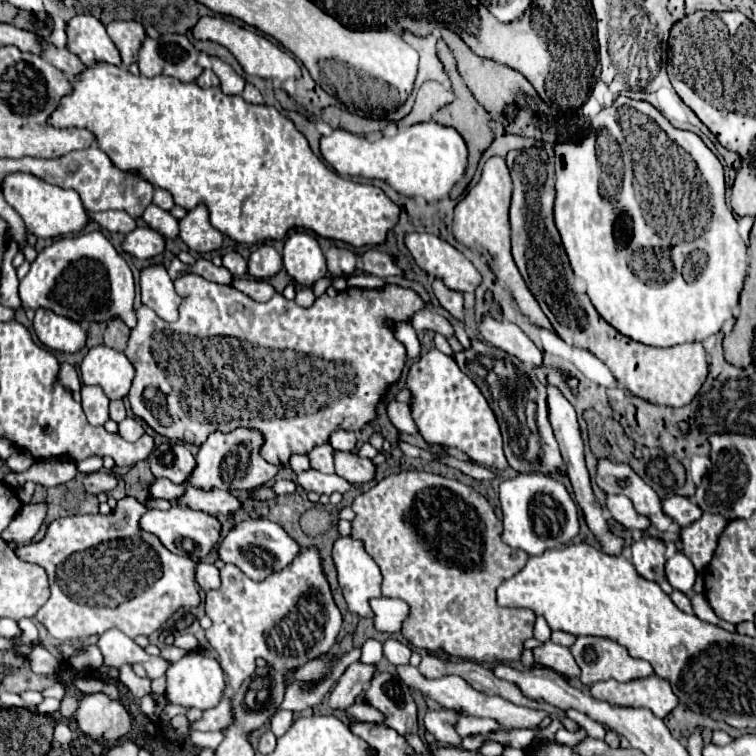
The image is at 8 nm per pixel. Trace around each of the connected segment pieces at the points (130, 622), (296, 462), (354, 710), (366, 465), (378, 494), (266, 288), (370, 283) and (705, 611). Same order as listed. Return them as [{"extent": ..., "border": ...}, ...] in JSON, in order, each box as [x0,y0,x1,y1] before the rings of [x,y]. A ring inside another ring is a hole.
[{"extent":[16,496,200,642],"border":[[[126,496],[118,500],[118,508],[112,512],[114,514],[108,516],[96,514],[58,518],[50,524],[44,540],[18,546],[16,550],[22,560],[38,564],[48,572],[52,596],[44,604],[44,608],[40,608],[36,618],[46,626],[46,630],[54,638],[62,642],[100,636],[110,628],[118,628],[130,638],[136,638],[138,634],[148,636],[156,632],[178,608],[192,608],[200,604],[200,594],[194,582],[196,564],[192,562],[192,558],[168,552],[156,536],[146,534],[138,526],[140,512],[146,512],[146,506],[140,504],[136,498]]]},{"extent":[288,454,309,472],"border":[[[294,454],[294,458],[290,458],[288,466],[290,466],[294,472],[309,470],[309,458],[307,455]]]},{"extent":[348,696,382,722],"border":[[[360,696],[356,700],[356,704],[352,704],[348,708],[348,714],[356,720],[356,722],[380,722],[382,720],[382,714],[378,710],[374,710],[372,706],[366,706],[364,698]]]},{"extent":[334,450,374,484],"border":[[[334,450],[334,466],[336,466],[336,474],[348,480],[350,484],[366,484],[374,478],[372,460],[358,458],[354,452]]]},{"extent":[350,470,536,662],"border":[[[404,470],[386,476],[372,490],[358,494],[352,510],[356,518],[352,520],[350,536],[360,540],[380,566],[384,574],[382,594],[404,600],[410,606],[410,614],[402,622],[402,634],[414,648],[476,662],[520,660],[520,648],[524,650],[524,640],[532,636],[536,616],[524,608],[500,608],[496,604],[496,588],[498,582],[504,582],[526,564],[528,554],[502,542],[502,522],[482,494],[458,480]]]},{"extent":[232,278,276,302],"border":[[[234,278],[232,286],[236,290],[240,290],[240,292],[248,294],[250,298],[258,300],[258,302],[266,302],[266,300],[270,300],[276,294],[274,286],[270,286],[264,280],[254,280],[254,278]]]},{"extent":[346,274,385,289],"border":[[[367,274],[352,275],[347,278],[346,282],[349,288],[382,289],[385,285],[382,278]]]},{"extent":[690,594,736,632],"border":[[[692,594],[692,596],[690,596],[690,602],[692,602],[692,608],[694,608],[694,614],[696,614],[700,620],[710,622],[710,624],[714,624],[714,626],[720,626],[720,628],[724,628],[724,630],[729,632],[736,631],[735,625],[726,622],[726,620],[722,620],[722,618],[718,618],[718,616],[714,614],[714,610],[710,608],[710,604],[708,604],[708,600],[706,600],[704,594]]]}]

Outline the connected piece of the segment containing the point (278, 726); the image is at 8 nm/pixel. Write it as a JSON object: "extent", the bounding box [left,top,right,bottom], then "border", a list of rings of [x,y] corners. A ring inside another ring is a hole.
{"extent":[272,710,294,736],"border":[[[278,710],[276,712],[276,716],[272,718],[272,732],[276,734],[276,736],[282,736],[288,728],[290,728],[290,724],[294,722],[294,712],[290,712],[290,710]]]}

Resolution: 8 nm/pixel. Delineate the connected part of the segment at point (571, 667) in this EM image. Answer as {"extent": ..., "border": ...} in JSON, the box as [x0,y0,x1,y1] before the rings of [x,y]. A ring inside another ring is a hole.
{"extent":[532,642,580,678],"border":[[[544,642],[542,646],[534,648],[532,652],[534,652],[536,664],[548,664],[550,670],[556,670],[558,674],[562,674],[566,678],[580,676],[580,668],[566,646],[560,646],[554,642]]]}

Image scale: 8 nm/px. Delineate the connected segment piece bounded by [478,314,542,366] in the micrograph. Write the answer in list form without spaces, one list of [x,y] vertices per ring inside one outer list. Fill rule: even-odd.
[[[484,314],[484,318],[478,322],[478,330],[488,344],[508,352],[510,356],[516,356],[520,362],[528,366],[542,362],[540,350],[532,344],[532,340],[516,324],[498,322],[490,314]]]

